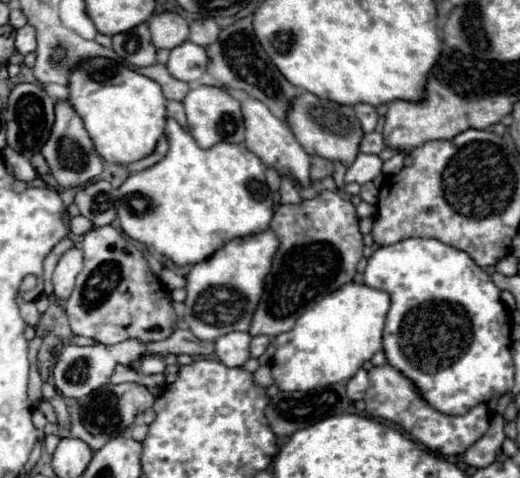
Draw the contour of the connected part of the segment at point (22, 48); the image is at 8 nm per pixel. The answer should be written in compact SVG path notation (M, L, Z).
M26 24L26 26L22 26L18 30L18 34L16 34L16 50L20 54L28 54L28 52L36 50L36 30L30 24Z

